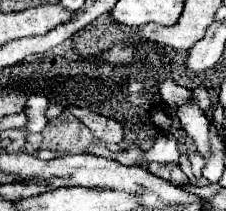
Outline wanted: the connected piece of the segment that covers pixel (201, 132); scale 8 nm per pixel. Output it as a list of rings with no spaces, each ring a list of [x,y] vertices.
[[[186,102],[184,106],[180,106],[178,116],[180,116],[182,128],[186,130],[188,136],[194,138],[198,150],[206,158],[206,154],[210,150],[210,144],[208,144],[208,118],[202,114],[202,110],[194,102]]]

